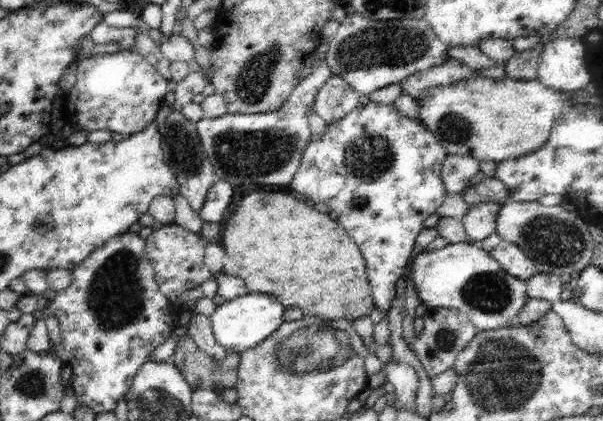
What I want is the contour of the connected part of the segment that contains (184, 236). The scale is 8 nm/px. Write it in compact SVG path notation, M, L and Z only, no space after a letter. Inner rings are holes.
M164 224L157 231L146 231L146 251L155 271L155 280L159 290L170 300L172 305L180 305L176 301L188 289L194 289L210 279L211 271L204 263L204 251L210 241L202 234L196 234L176 224Z

